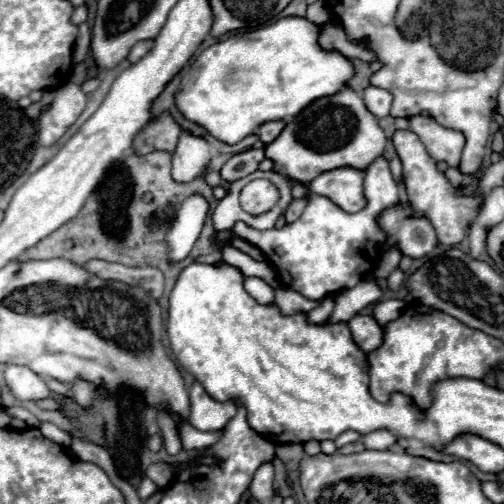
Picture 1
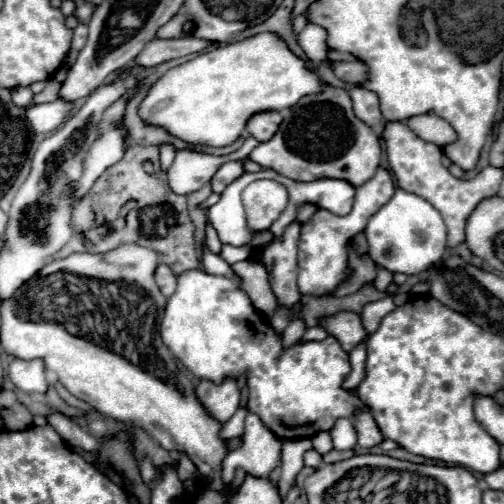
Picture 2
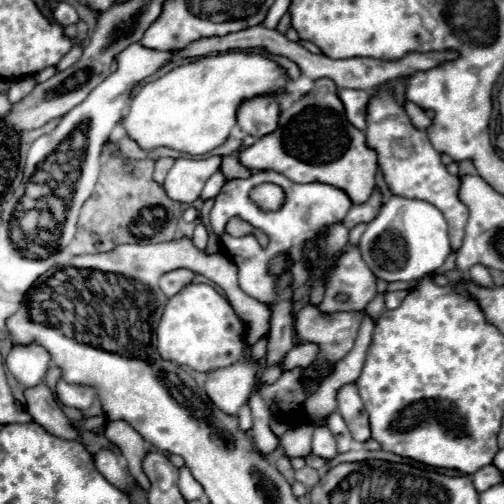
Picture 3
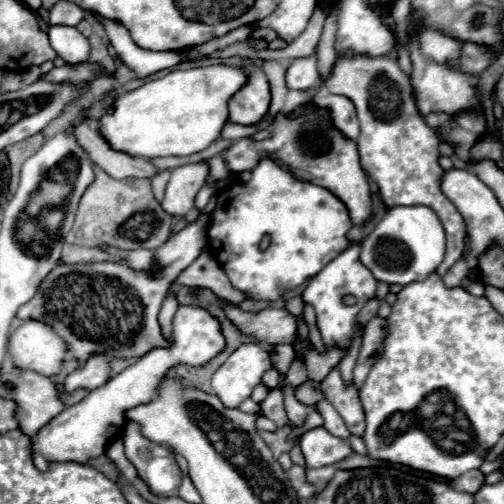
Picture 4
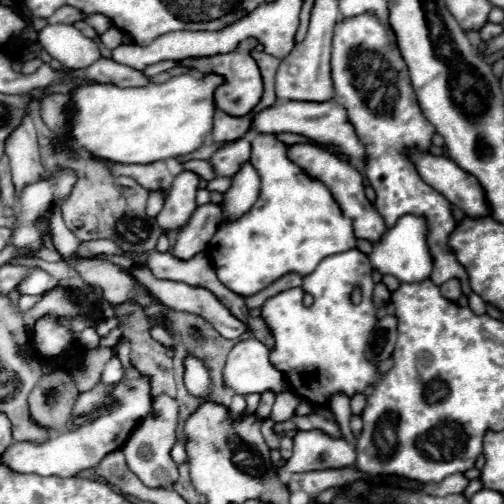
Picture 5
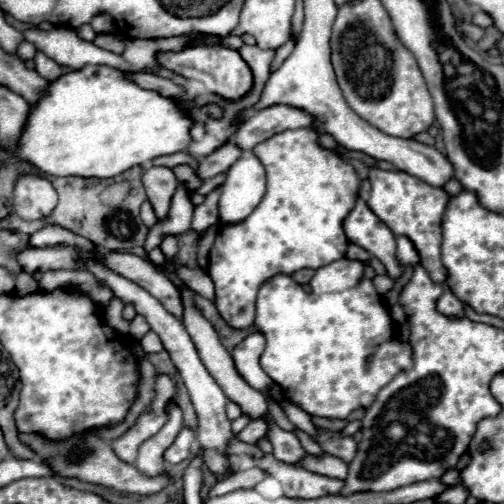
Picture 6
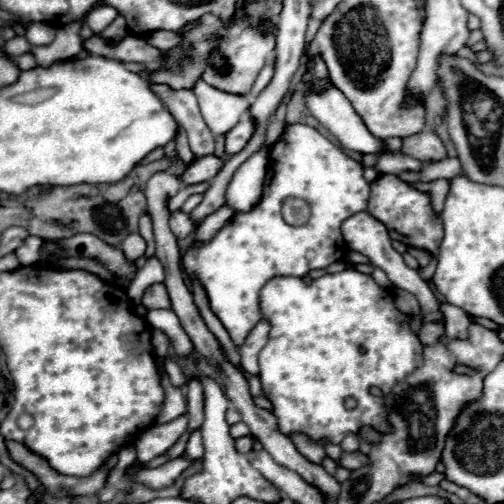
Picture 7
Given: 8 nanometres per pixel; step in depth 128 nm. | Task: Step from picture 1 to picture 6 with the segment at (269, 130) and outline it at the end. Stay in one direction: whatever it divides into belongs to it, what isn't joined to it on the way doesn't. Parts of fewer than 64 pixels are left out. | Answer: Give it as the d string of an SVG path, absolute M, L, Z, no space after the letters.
M214 46L214 48L188 48L182 52L160 52L158 54L160 66L192 80L200 80L206 84L208 92L218 94L226 100L240 100L246 96L254 86L254 76L250 66L242 60L238 50L226 48L226 46Z

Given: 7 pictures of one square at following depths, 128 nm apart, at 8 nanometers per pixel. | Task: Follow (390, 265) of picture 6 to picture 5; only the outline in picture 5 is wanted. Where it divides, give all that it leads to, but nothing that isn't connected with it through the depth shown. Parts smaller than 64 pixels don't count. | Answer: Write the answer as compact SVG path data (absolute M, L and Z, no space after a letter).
M292 144L292 146L288 146L288 156L310 178L318 178L332 192L332 196L340 204L344 216L352 218L356 238L366 238L370 242L380 240L380 236L386 230L386 224L384 224L382 216L376 212L376 208L370 204L370 200L366 198L364 184L362 184L362 174L350 164L350 160L340 160L334 152L330 152L324 146L316 146L316 144Z

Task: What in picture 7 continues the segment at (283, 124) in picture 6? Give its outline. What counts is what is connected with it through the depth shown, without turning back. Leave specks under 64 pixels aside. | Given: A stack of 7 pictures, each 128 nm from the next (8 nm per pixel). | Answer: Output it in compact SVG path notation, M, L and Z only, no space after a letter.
M244 116L228 134L226 134L226 154L232 156L232 154L238 154L246 144L248 140L252 138L256 130L256 122L252 116Z

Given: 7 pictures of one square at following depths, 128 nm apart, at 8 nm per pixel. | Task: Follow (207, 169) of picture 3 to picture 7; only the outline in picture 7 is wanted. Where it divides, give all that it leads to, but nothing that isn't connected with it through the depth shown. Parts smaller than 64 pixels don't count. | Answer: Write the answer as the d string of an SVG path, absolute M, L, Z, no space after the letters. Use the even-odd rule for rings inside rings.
M176 210L176 212L170 214L170 228L172 228L172 232L174 232L176 238L186 238L188 234L194 232L192 220L190 220L188 214L182 212L182 210ZM132 234L132 236L128 236L124 240L124 244L120 248L124 250L124 254L126 254L128 260L138 260L140 256L144 256L146 242L144 242L144 238L140 234Z

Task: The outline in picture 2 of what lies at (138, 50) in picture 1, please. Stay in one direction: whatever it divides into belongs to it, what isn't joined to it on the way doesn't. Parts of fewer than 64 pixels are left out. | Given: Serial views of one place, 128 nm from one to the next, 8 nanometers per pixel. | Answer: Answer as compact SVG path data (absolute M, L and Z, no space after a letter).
M154 38L150 40L144 50L140 52L140 56L136 56L136 64L150 68L156 64L162 64L166 60L172 58L180 58L186 56L190 52L200 52L206 48L206 42L200 38L174 38L174 40L162 40L162 38Z

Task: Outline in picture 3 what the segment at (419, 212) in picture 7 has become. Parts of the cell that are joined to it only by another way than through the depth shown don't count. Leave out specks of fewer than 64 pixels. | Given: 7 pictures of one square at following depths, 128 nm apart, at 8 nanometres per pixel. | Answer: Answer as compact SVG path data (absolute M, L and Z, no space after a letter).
M382 90L370 98L366 138L368 146L374 148L378 154L378 166L382 168L392 194L404 198L418 198L434 204L448 222L452 250L458 250L468 222L468 208L458 198L458 190L462 184L460 176L448 174L446 166L440 162L440 154L432 148L428 134L412 126L410 118L406 116L404 108L396 102L396 96L392 92Z

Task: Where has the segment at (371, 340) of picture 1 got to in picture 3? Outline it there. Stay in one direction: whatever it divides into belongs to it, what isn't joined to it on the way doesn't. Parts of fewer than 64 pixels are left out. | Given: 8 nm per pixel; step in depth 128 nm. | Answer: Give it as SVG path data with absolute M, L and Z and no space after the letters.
M306 306L296 314L296 332L302 342L316 342L320 352L316 364L342 360L354 346L362 312L324 314L316 306Z

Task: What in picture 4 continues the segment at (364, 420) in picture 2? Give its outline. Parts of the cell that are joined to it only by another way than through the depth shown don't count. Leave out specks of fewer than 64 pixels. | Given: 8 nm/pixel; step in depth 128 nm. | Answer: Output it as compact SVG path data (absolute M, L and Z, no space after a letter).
M334 368L328 378L322 382L322 392L326 400L338 410L338 414L344 418L350 434L362 436L364 434L364 408L358 398L358 390L354 384L346 384L340 376L340 370Z

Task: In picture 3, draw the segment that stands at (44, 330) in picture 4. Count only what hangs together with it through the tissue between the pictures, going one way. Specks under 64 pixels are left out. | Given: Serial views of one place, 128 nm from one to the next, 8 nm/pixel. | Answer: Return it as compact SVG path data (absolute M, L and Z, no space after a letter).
M38 344L12 346L10 354L6 356L6 368L24 388L34 388L42 384L48 364L50 364L50 356Z

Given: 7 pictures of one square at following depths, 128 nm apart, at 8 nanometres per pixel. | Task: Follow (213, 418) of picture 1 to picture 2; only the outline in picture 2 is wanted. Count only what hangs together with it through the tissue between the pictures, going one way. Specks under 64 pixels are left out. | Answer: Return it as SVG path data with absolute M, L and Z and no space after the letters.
M226 378L222 384L212 384L208 380L202 380L196 386L196 396L204 406L204 410L220 424L228 422L240 404L240 388L232 378Z

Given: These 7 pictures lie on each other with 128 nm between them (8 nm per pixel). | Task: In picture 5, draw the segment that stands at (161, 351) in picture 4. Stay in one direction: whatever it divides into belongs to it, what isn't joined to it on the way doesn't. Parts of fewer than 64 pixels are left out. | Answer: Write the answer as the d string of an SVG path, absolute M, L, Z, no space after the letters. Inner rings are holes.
M121 338L116 345L116 355L124 366L124 376L114 384L110 390L112 402L104 404L100 408L94 408L88 414L74 418L74 430L64 430L52 438L48 438L42 444L36 442L14 442L2 456L2 462L6 462L14 472L32 472L40 476L76 476L78 472L86 468L96 468L100 460L114 452L116 448L122 448L122 444L128 440L134 426L138 426L140 420L144 420L152 406L152 394L150 394L150 378L142 376L136 366L130 364L128 357L130 342ZM120 438L120 444L118 444Z

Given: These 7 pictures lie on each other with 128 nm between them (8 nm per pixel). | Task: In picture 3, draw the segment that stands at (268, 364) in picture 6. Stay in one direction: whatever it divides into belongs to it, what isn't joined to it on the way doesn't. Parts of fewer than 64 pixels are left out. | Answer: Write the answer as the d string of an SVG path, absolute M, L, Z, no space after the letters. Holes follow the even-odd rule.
M350 248L342 254L336 268L328 274L326 296L318 306L322 312L344 312L344 310L364 310L366 304L376 296L376 278L368 272L360 250ZM338 294L346 294L344 302L336 300Z

